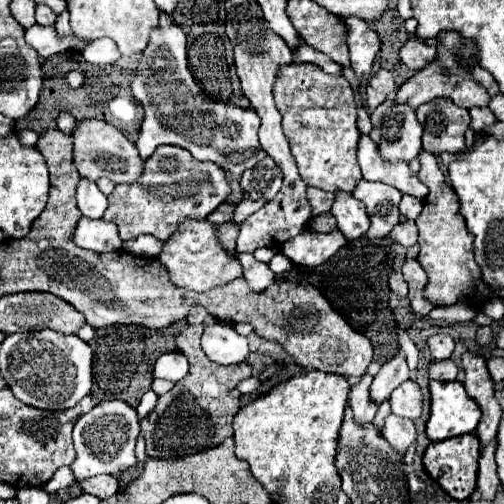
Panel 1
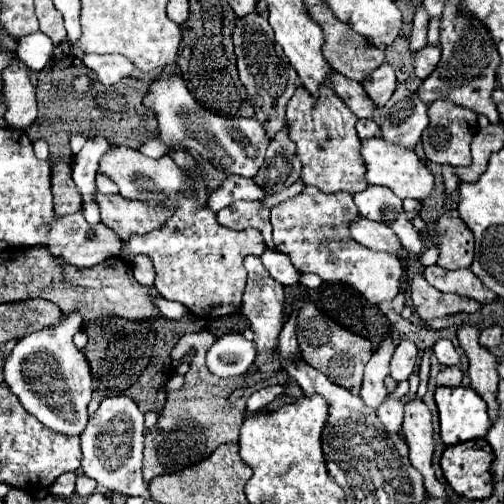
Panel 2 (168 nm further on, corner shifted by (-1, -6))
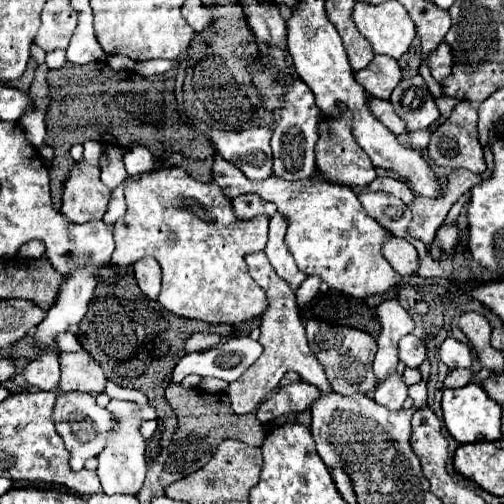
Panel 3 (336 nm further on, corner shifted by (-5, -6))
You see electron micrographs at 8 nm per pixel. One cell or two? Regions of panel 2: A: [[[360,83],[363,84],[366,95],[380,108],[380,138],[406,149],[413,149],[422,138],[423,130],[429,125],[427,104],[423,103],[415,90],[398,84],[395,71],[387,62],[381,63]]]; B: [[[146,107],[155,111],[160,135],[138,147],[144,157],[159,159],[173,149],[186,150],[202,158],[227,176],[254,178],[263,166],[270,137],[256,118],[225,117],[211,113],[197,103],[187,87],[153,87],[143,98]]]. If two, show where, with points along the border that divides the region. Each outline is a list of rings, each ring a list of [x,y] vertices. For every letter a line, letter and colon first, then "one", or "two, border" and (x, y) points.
A: two, border (398, 84), (390, 96), (381, 108)
B: one

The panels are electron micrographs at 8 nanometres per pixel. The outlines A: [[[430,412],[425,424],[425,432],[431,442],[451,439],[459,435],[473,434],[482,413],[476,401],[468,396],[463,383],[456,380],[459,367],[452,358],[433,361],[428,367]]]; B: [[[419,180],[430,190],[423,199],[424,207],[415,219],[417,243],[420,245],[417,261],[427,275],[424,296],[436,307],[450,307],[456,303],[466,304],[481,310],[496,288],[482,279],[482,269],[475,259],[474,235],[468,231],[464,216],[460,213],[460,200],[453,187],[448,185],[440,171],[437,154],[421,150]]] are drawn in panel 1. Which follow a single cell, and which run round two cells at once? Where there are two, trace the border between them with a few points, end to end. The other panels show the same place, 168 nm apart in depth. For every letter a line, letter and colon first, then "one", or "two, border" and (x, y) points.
A: two, border (429, 380), (443, 381), (456, 381)
B: one

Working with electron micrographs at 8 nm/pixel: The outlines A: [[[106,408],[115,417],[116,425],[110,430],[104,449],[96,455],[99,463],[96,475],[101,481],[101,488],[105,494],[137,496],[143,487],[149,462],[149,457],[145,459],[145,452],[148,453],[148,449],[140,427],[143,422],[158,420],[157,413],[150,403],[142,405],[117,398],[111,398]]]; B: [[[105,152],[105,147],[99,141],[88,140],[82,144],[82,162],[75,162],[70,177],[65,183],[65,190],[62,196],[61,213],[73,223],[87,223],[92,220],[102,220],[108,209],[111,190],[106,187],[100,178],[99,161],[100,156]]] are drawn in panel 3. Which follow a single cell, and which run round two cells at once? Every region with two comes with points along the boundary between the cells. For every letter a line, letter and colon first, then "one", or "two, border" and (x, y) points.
A: one
B: one

